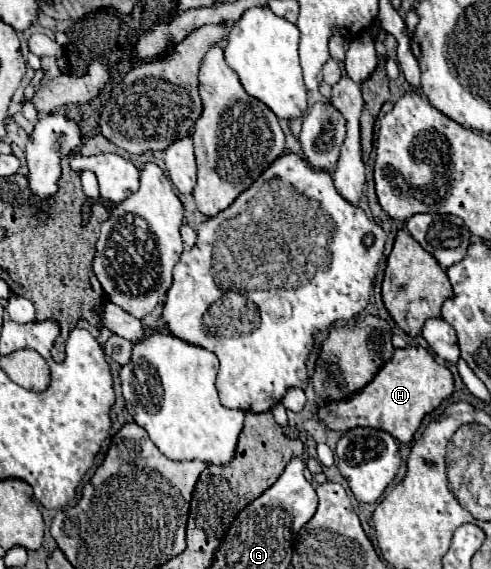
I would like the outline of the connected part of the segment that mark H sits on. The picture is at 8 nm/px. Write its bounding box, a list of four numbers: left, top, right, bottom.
[317,346,453,442]

